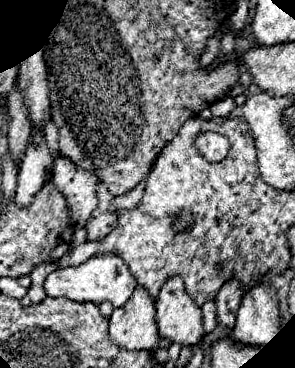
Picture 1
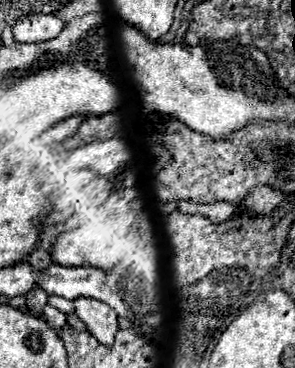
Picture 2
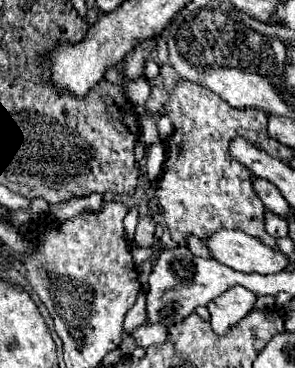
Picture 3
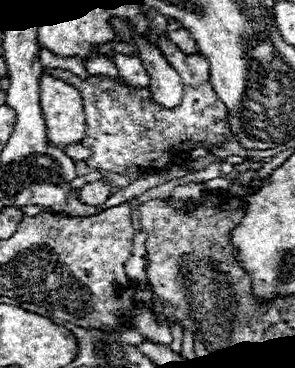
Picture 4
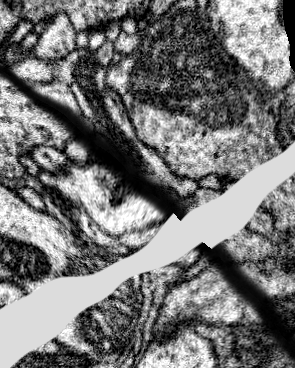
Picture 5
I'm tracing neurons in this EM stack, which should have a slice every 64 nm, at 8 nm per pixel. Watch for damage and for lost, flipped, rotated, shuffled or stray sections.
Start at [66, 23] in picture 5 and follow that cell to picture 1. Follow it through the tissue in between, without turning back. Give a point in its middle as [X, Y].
[135, 327]

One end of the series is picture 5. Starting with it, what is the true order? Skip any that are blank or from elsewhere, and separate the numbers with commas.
5, 2, 4, 3, 1

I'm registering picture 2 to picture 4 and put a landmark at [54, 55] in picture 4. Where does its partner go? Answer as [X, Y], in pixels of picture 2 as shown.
[18, 246]

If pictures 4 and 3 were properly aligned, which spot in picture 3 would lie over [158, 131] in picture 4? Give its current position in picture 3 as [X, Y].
[203, 165]

